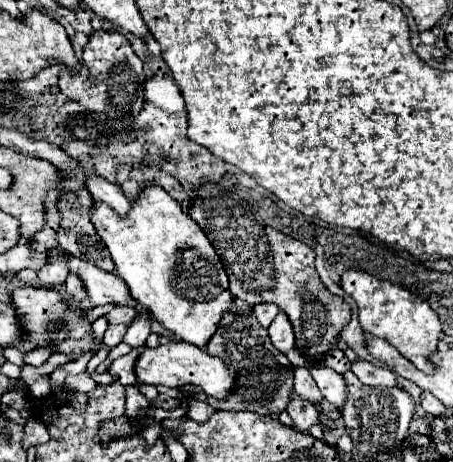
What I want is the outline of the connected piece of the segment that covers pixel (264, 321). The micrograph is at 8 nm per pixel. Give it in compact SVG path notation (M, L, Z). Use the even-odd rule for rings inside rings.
M259 304L259 306L255 306L255 316L257 316L257 320L259 320L259 324L263 326L263 328L269 328L271 326L271 322L275 320L275 316L277 316L277 312L279 312L279 308L275 306L275 304Z

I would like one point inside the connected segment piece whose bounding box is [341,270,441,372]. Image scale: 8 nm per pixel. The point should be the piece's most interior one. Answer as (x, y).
(387, 310)

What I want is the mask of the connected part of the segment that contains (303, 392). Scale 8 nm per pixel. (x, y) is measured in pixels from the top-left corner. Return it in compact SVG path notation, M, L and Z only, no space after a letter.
M295 368L293 370L293 380L295 380L295 396L303 398L307 402L319 402L323 400L315 380L311 378L307 368Z

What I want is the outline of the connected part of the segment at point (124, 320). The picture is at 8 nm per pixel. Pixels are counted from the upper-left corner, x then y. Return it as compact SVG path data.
M115 306L109 314L107 320L109 324L131 324L137 318L137 310L135 308L127 308L127 306Z

